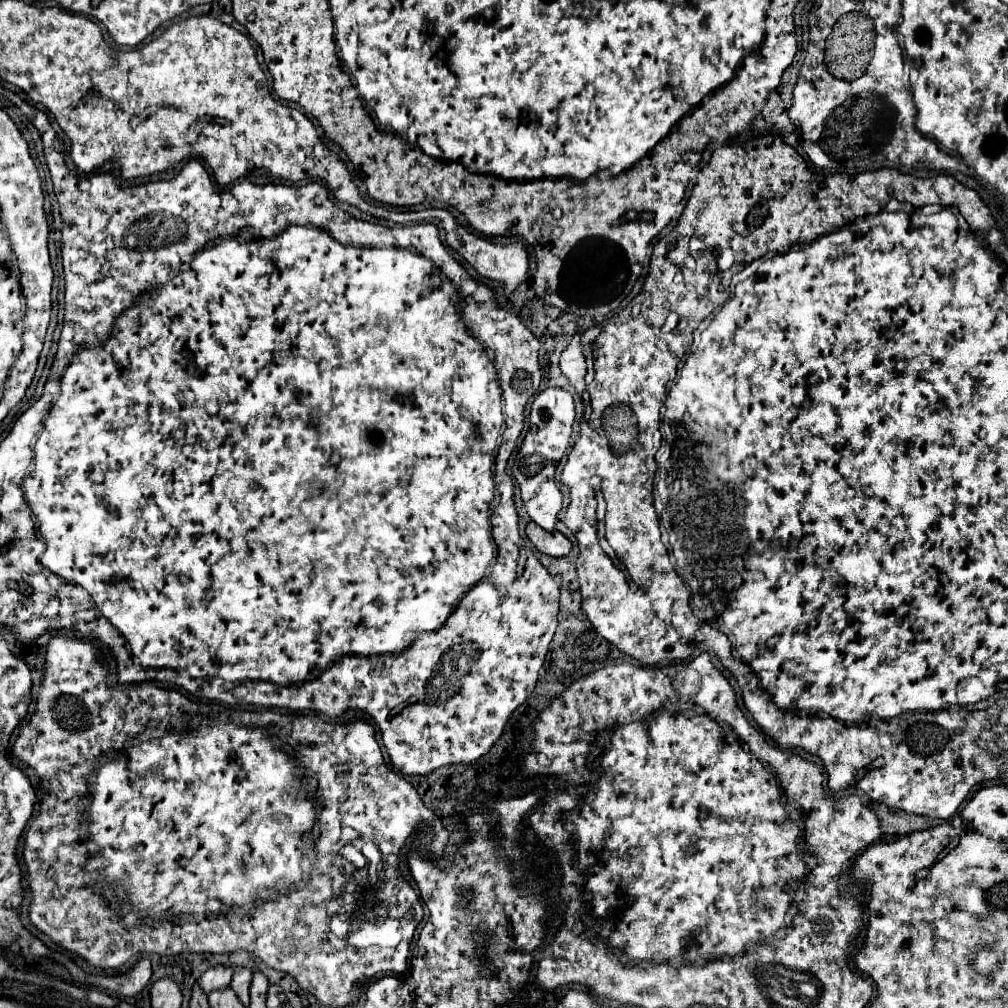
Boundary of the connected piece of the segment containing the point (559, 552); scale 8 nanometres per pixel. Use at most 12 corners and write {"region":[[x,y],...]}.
{"region":[[536,522],[526,536],[540,552],[560,558],[572,548],[562,532],[546,532]]}

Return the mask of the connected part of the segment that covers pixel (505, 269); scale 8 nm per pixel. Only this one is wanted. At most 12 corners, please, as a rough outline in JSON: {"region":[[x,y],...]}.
{"region":[[442,210],[446,244],[508,294],[526,280],[520,242],[494,244]]}

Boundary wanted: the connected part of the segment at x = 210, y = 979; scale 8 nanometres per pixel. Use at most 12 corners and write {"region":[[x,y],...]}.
{"region":[[224,964],[208,968],[200,986],[208,994],[230,984],[232,966]]}

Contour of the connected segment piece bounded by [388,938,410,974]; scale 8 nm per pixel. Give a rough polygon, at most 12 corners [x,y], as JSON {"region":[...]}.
{"region":[[404,938],[392,948],[392,970],[402,972],[406,968],[408,944]]}

